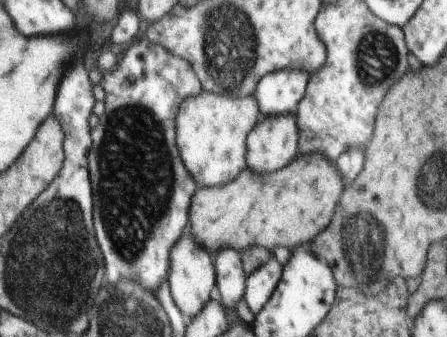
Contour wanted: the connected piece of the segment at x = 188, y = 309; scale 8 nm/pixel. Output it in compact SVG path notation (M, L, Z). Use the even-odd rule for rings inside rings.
M187 230L181 241L175 244L171 252L171 270L169 274L169 286L175 302L181 312L191 319L201 314L201 310L212 300L213 288L217 286L216 266L213 266L211 252L205 250L201 244L197 244L195 236Z

